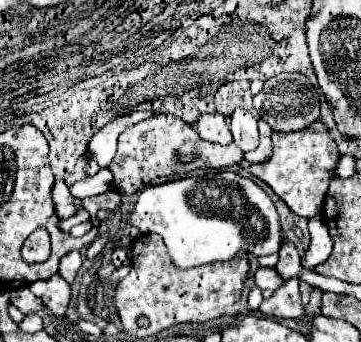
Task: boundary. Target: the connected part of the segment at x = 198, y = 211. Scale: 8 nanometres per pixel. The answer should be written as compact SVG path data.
M218 172L218 174L200 176L194 180L182 178L182 180L166 182L160 186L146 186L144 190L138 192L138 202L132 208L128 222L144 234L154 232L162 236L174 264L180 268L194 268L194 266L202 266L210 262L230 260L240 250L250 252L254 256L276 254L282 242L278 212L272 200L268 198L268 194L256 182L244 176L238 176L234 172Z

